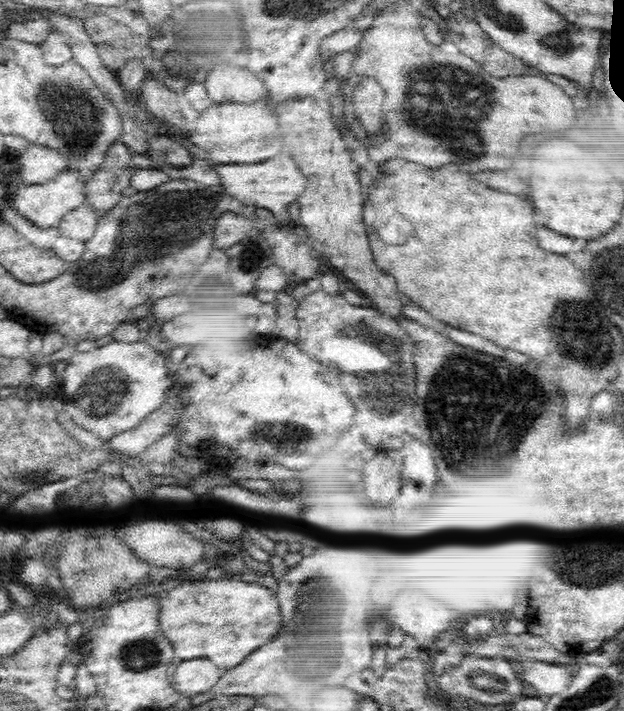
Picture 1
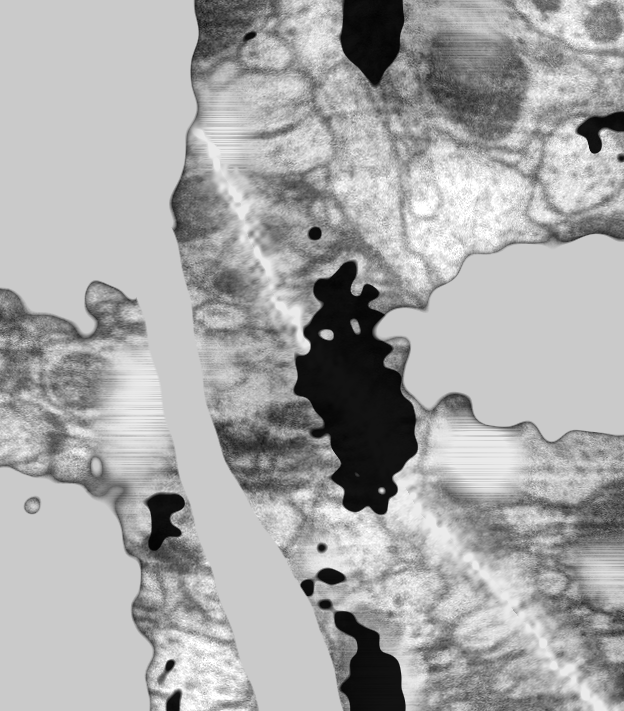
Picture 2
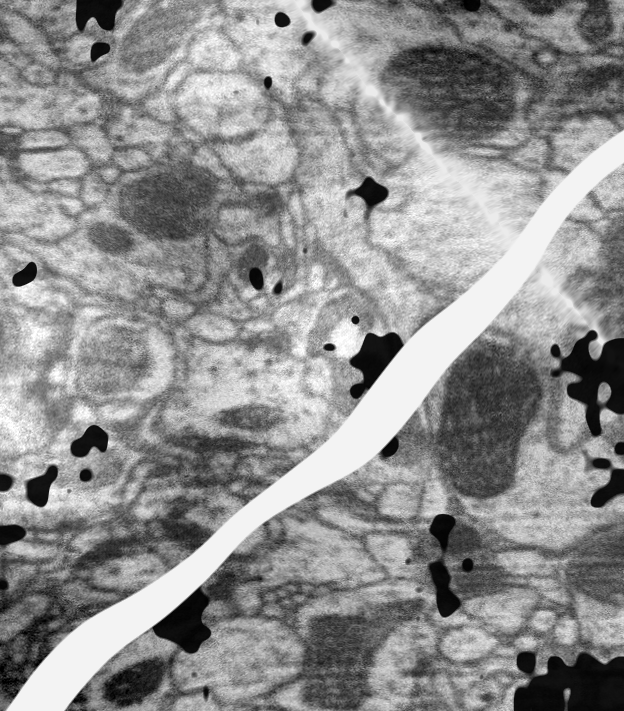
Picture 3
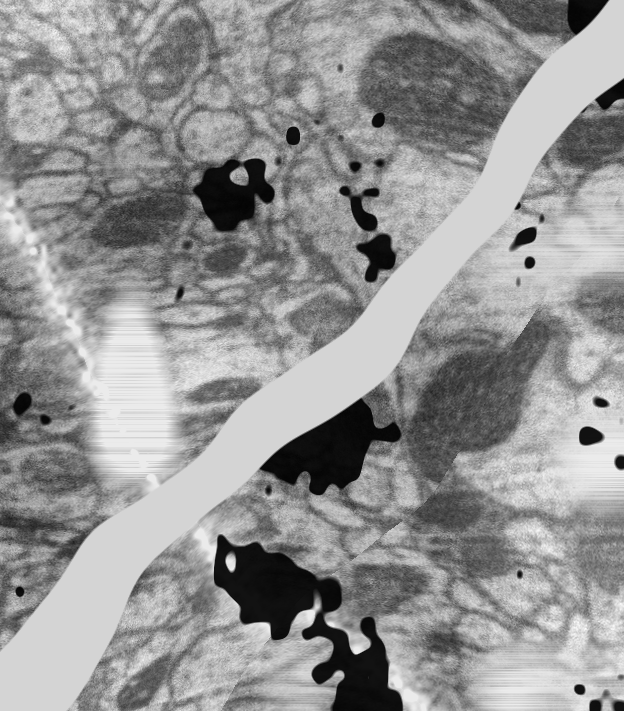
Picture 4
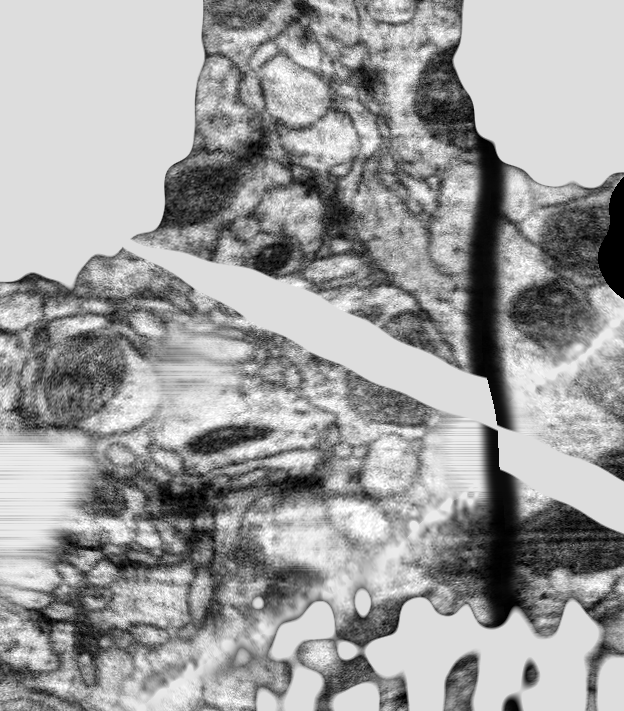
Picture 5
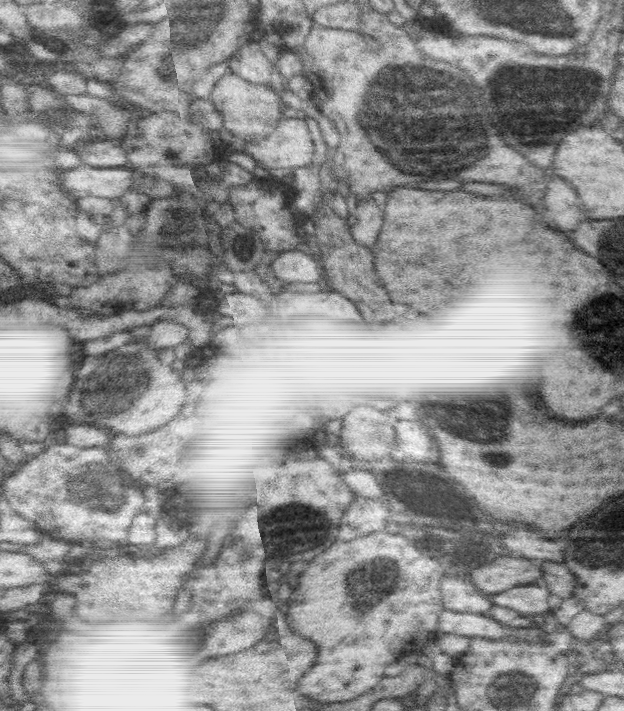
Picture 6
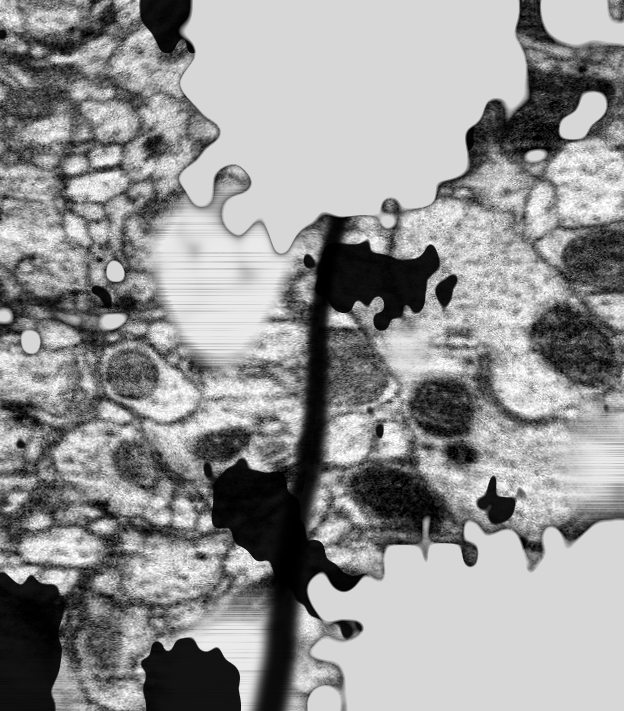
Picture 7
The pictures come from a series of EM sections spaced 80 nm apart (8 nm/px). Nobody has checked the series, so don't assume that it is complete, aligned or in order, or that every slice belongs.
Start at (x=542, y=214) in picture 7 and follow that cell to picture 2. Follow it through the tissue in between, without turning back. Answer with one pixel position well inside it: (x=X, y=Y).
(x=540, y=212)

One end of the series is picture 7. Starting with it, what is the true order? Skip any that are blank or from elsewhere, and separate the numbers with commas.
7, 6, 5, 4, 3, 2, 1

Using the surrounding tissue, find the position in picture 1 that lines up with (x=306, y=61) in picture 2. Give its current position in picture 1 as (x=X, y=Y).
(x=272, y=100)

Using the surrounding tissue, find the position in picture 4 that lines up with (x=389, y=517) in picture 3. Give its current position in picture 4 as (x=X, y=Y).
(x=362, y=503)

